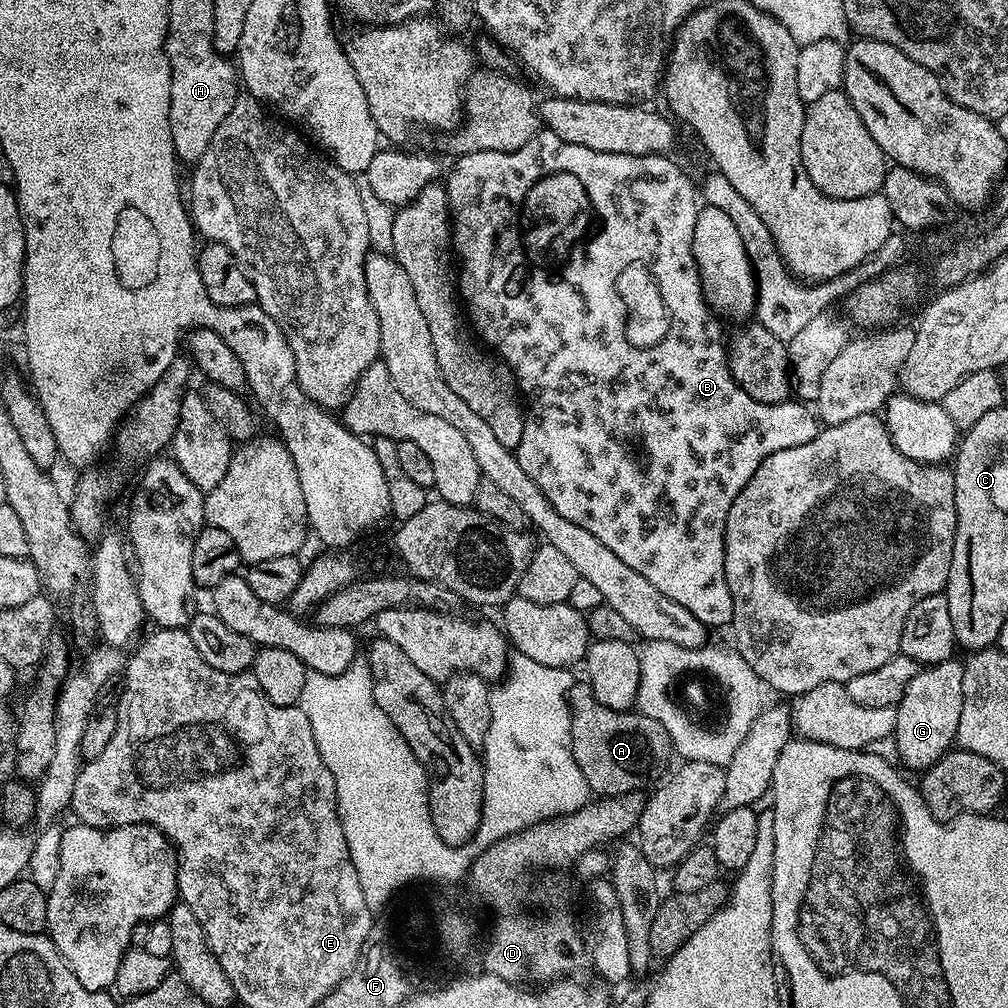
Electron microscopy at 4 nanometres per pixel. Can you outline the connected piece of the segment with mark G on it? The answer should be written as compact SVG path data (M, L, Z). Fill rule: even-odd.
M959 659L943 660L941 664L929 664L921 667L920 672L910 680L906 686L906 694L895 705L896 730L896 755L899 763L904 763L908 768L923 770L934 766L956 744L958 734L958 718L962 718L962 678L964 666Z

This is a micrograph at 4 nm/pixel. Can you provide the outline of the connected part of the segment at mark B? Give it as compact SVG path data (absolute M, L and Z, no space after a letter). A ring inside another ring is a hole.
M540 130L540 131L537 131L537 134L536 134L536 136L535 136L535 137L534 137L534 138L530 138L530 142L526 142L526 146L522 146L522 147L521 147L521 148L519 148L519 149L518 149L518 150L514 150L514 151L513 151L513 152L475 152L475 153L474 153L474 154L466 154L466 155L465 155L465 156L462 156L462 157L459 157L459 159L457 159L457 160L456 160L456 161L455 161L455 163L456 163L456 165L454 165L454 166L453 166L453 168L452 168L452 173L450 173L450 174L449 174L449 176L448 176L448 180L447 180L447 179L446 179L446 187L447 187L447 189L448 189L448 210L449 210L449 213L450 213L450 223L451 223L451 226L452 226L452 238L451 238L451 241L452 241L452 243L453 243L453 245L454 245L454 252L455 252L455 255L456 255L456 256L457 256L457 257L458 257L458 296L459 296L459 299L460 299L460 300L461 300L461 301L462 301L462 304L463 304L463 307L464 307L464 308L465 308L465 309L466 309L466 316L467 316L467 319L468 319L468 320L469 320L469 321L470 321L470 324L471 324L471 327L472 327L472 328L473 328L473 329L474 329L474 332L475 332L475 335L476 335L476 336L477 336L477 337L480 337L480 336L484 336L484 340L485 340L485 341L484 341L484 340L483 340L483 343L484 343L484 344L485 344L485 345L487 345L487 347L488 347L488 348L489 348L489 349L491 349L491 351L492 351L492 352L493 352L493 353L495 353L495 355L496 355L496 356L497 356L497 357L499 357L499 359L500 359L500 360L501 360L501 361L503 361L503 363L505 363L505 364L507 364L507 366L508 366L508 370L509 370L509 372L511 372L511 373L512 373L512 375L513 375L513 377L514 377L514 379L515 379L515 381L516 381L516 386L517 386L517 389L518 389L518 392L519 392L519 395L520 395L520 396L521 396L521 397L522 397L522 404L523 404L523 407L524 407L524 408L525 408L525 409L526 409L526 411L525 411L525 412L524 412L524 429L523 429L523 430L522 430L522 438L521 438L521 439L520 439L520 445L518 445L518 447L517 447L517 448L515 448L515 450L514 450L514 451L515 451L515 453L516 453L516 457L517 457L517 458L518 458L518 462L519 462L519 463L520 463L520 465L521 465L521 466L522 466L522 470L526 470L526 474L530 474L530 478L532 478L532 479L533 479L533 480L534 480L534 482L535 482L535 483L536 483L536 485L537 485L537 486L538 486L538 490L542 490L542 494L546 494L546 498L547 498L547 499L548 499L548 501L549 501L549 502L550 502L550 506L554 506L554 510L558 510L558 514L562 514L562 518L566 518L566 519L567 519L567 520L569 520L569 521L570 521L570 522L574 522L574 523L575 523L575 524L577 524L577 525L578 525L578 526L582 526L582 530L590 530L590 534L594 534L594 538L598 538L598 542L602 542L602 543L603 543L603 544L605 544L605 545L606 545L606 546L607 546L607 547L608 547L608 548L609 548L609 549L610 549L610 550L614 550L614 554L618 554L618 558L622 558L622 562L626 562L626 566L630 566L630 570L638 570L638 574L642 574L642 578L646 578L646 582L650 582L650 586L654 586L654 587L655 587L655 588L657 588L657 589L658 589L658 590L662 590L662 594L666 594L666 598L670 598L670 599L671 599L671 600L673 600L673 601L674 601L674 602L678 602L678 606L686 606L686 610L690 610L690 614L694 614L694 618L698 618L698 622L702 622L702 623L703 623L703 624L704 624L704 625L706 625L706 626L707 626L707 627L708 627L708 628L709 628L709 629L712 629L712 628L720 628L720 627L722 627L722 626L723 626L723 624L724 624L724 627L725 627L725 626L728 626L728 625L731 625L731 623L732 623L732 615L733 615L733 614L734 614L734 602L732 602L732 601L731 601L731 598L730 598L730 586L729 586L729 585L728 585L728 583L727 583L727 582L726 582L726 570L725 570L725 569L724 569L724 531L725 531L725 530L726 530L726 514L730 514L730 506L734 506L734 498L738 498L738 494L739 494L739 493L740 493L740 491L741 491L741 490L742 490L742 486L746 486L746 482L750 482L750 478L754 478L754 470L758 470L758 466L762 466L762 462L763 462L763 461L764 461L764 460L765 460L765 459L766 459L766 458L770 458L770 454L774 454L774 453L775 453L775 452L777 452L777 451L778 451L778 450L786 450L786 449L787 449L787 448L790 448L790 447L792 447L792 446L802 446L802 445L803 445L803 444L805 444L805 443L806 443L806 442L810 442L810 441L811 441L811 440L813 440L813 439L814 439L814 437L815 437L815 436L816 436L816 433L817 433L817 431L818 431L818 420L817 420L817 417L816 417L816 416L815 416L815 415L813 415L813 413L812 413L812 412L811 412L811 411L809 411L809 412L810 412L810 413L808 413L808 412L807 412L807 410L806 410L806 409L804 409L804 408L807 408L807 407L805 407L805 405L804 405L804 404L803 404L803 403L800 403L800 402L795 402L795 403L796 403L796 404L792 404L792 403L793 403L793 402L785 402L785 403L783 403L783 404L763 404L763 403L762 403L762 402L758 402L758 401L757 401L757 400L755 400L755 399L754 399L754 398L750 398L750 394L746 394L746 390L742 390L742 386L738 386L738 382L737 382L737 381L736 381L736 380L735 380L735 378L733 378L733 377L732 377L732 372L731 372L731 370L730 370L730 369L729 369L729 368L728 368L728 353L727 353L727 351L726 351L726 348L725 348L725 345L723 345L723 346L722 346L722 345L720 345L720 344L719 344L719 340L720 340L720 328L719 328L719 326L718 326L718 325L716 325L716 324L715 324L715 322L716 322L716 323L717 323L717 321L716 321L716 320L715 320L715 319L714 319L714 316L713 316L713 313L712 313L712 312L711 312L711 311L710 311L710 309L709 309L709 307L708 307L708 305L707 305L707 303L706 303L706 301L705 301L705 298L704 298L704 289L703 289L703 287L702 287L702 285L701 285L701 282L700 282L700 273L699 273L699 272L697 272L697 271L696 271L696 260L695 260L695 259L693 259L693 257L692 257L692 239L693 239L693 238L694 238L694 226L695 226L695 225L696 225L696 213L697 213L697 211L698 211L698 203L697 203L697 204L696 204L696 200L697 200L697 202L698 202L698 188L697 188L697 185L696 185L696 184L694 184L694 185L692 185L692 180L691 180L691 178L690 178L690 177L688 177L688 176L687 176L687 174L686 174L686 173L684 173L684 172L683 172L683 170L682 170L682 169L680 169L680 168L679 168L679 166L678 166L678 165L676 165L676 164L675 164L675 162L674 162L674 161L672 161L672 160L671 160L671 159L672 159L672 158L673 158L673 157L672 157L672 156L671 156L671 155L668 155L668 154L653 154L653 155L650 155L650 156L635 156L635 155L634 155L634 154L606 154L606 153L605 153L605 152L599 152L599 151L598 151L598 150L586 150L586 146L574 146L574 145L573 145L573 144L571 144L571 143L570 143L570 142L562 142L562 138L558 138L558 137L557 137L557 136L555 136L555 135L554 135L554 133L553 133L553 132L549 132L549 131L547 131L547 130ZM630 264L642 264L642 266L646 266L646 268L648 268L648 280L650 280L650 284L652 284L652 286L654 286L654 288L658 288L658 284L660 284L660 282L662 282L662 284L664 284L664 294L666 294L666 308L668 308L668 312L670 312L670 310L672 310L672 312L676 312L676 310L678 310L678 308L680 308L680 302L686 302L686 304L684 304L684 308L686 308L686 310L688 310L688 312L686 312L686 318L688 318L688 320L684 320L684 322L682 322L682 320L676 320L676 328L678 328L678 356L676 356L676 350L672 350L672 366L650 366L650 364L646 364L646 352L638 352L638 354L636 354L636 348L632 348L632 346L628 346L628 342L626 342L626 338L624 338L624 336L622 336L622 332L624 332L624 328L622 328L622 316L620 316L620 314L626 314L626 312L630 312L630 306L628 306L628 300L626 300L626 298L624 298L624 302L622 302L622 296L618 296L618 292L616 292L616 288L618 288L618 278L620 278L620 276L622 276L622 272L624 272L624 276L626 276L626 272L628 272L628 266L630 266ZM670 284L676 284L676 288L678 288L678 290L666 290L666 288L670 288ZM636 362L638 362L638 364L642 364L642 370L644 370L644 368L646 368L646 366L650 366L650 368L648 368L648 372L636 372ZM638 434L640 434L640 436L642 436L642 438L644 438L644 444L646 444L646 450L648 450L648 452L650 452L650 454L644 454L644 472L650 472L650 474L642 474L642 472L638 472L638 468L636 468L636 466L634 466L634 464L632 464L632 460L630 460L630 456L628 456L628 454L626 454L626 444L628 444L628 440L630 440L630 438L634 438L634 436L638 436Z

